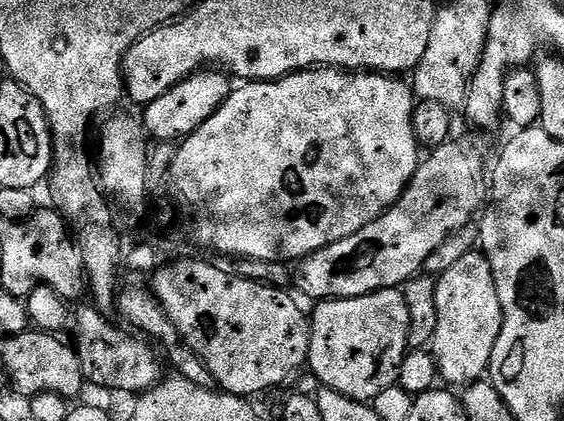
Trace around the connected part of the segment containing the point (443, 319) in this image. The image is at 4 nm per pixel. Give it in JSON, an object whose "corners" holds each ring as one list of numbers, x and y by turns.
{"corners":[[482,254,465,255,442,273,435,285,435,305,437,330,433,355,438,375,443,375,448,385,466,386,488,371,493,346,503,325,495,276,491,273,487,257]]}

